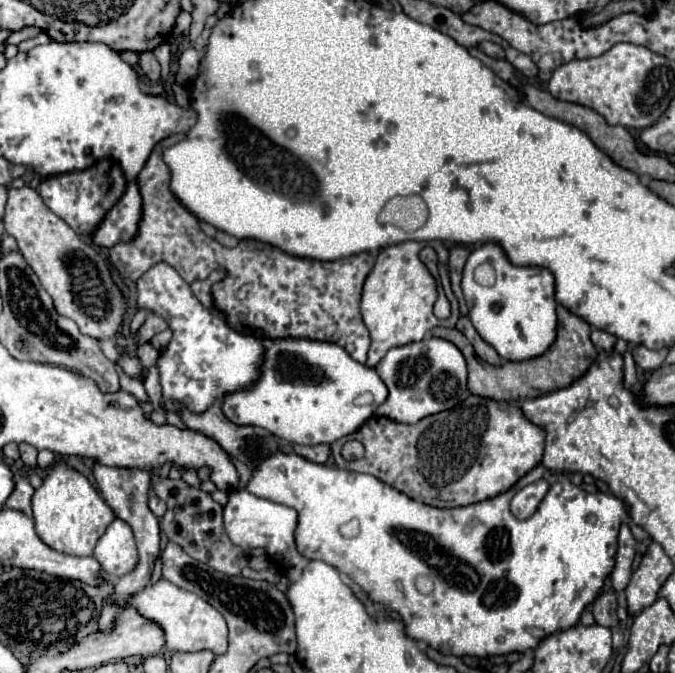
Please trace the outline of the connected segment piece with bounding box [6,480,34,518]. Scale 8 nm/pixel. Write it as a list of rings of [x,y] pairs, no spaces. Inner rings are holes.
[[[16,480],[16,490],[12,492],[12,496],[6,500],[6,506],[8,508],[14,508],[14,510],[20,510],[24,512],[26,516],[32,518],[32,494],[34,494],[34,488],[32,490],[24,490],[24,482],[22,480]]]

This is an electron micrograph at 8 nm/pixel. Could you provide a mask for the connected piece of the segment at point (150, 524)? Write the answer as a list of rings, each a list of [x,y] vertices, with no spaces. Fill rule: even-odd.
[[[96,464],[94,466],[94,476],[96,476],[100,492],[102,492],[104,500],[108,502],[108,506],[114,510],[114,514],[120,520],[124,520],[132,528],[136,544],[138,544],[138,558],[140,558],[136,568],[130,574],[116,580],[116,586],[114,586],[114,592],[112,592],[112,594],[116,594],[116,606],[112,606],[112,602],[104,604],[102,616],[98,620],[98,630],[108,632],[108,630],[112,630],[112,626],[116,626],[116,618],[126,608],[124,598],[128,598],[128,594],[136,594],[136,590],[144,590],[144,586],[148,586],[150,576],[152,576],[152,566],[154,566],[156,558],[160,556],[160,528],[158,528],[158,518],[148,508],[148,490],[150,490],[150,474],[148,474],[148,470],[110,468],[110,466]]]

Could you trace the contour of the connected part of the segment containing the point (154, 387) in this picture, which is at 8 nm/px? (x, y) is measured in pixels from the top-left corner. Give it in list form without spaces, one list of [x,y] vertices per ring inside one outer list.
[[[150,366],[148,368],[148,374],[144,378],[144,386],[146,386],[146,392],[152,400],[152,406],[158,410],[160,408],[160,400],[162,400],[162,390],[160,390],[160,374],[158,374],[158,366]]]

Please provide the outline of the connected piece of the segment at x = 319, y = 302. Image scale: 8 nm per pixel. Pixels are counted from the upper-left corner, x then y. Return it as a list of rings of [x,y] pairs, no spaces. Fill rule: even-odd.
[[[180,134],[168,136],[156,144],[136,178],[144,202],[142,222],[132,242],[120,242],[110,248],[110,260],[116,270],[124,278],[138,280],[154,264],[168,262],[186,282],[206,280],[214,270],[226,270],[226,278],[212,284],[212,298],[214,306],[226,314],[226,322],[236,332],[254,338],[300,336],[334,342],[364,364],[370,348],[370,334],[358,306],[362,284],[374,266],[374,254],[360,252],[348,258],[320,262],[286,254],[264,242],[240,242],[234,248],[214,242],[200,230],[198,218],[184,208],[170,190],[170,170],[162,152],[176,142],[180,142]]]

